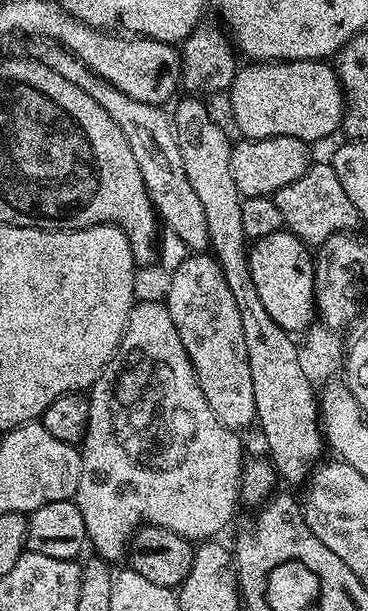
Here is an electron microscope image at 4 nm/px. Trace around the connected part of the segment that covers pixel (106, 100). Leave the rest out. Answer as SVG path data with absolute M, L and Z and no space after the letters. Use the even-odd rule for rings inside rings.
M29 37L28 42L24 46L23 53L27 57L35 58L40 65L45 66L49 74L57 74L62 76L64 82L68 82L77 90L86 92L86 96L90 100L94 100L98 106L104 109L104 112L110 116L110 120L118 126L121 137L127 140L129 154L134 156L136 169L141 172L145 193L149 194L152 200L152 206L155 213L166 222L166 227L171 233L176 234L187 244L189 251L193 253L205 253L210 247L209 228L206 224L206 214L203 211L202 204L199 203L199 197L195 195L194 188L187 179L186 168L183 167L181 149L178 148L176 131L172 126L169 113L163 108L150 104L143 104L142 101L133 100L130 96L126 96L124 92L114 88L114 84L110 84L106 80L102 80L102 76L98 76L86 64L82 64L82 60L78 60L78 56L74 56L60 42L56 42L53 38Z

